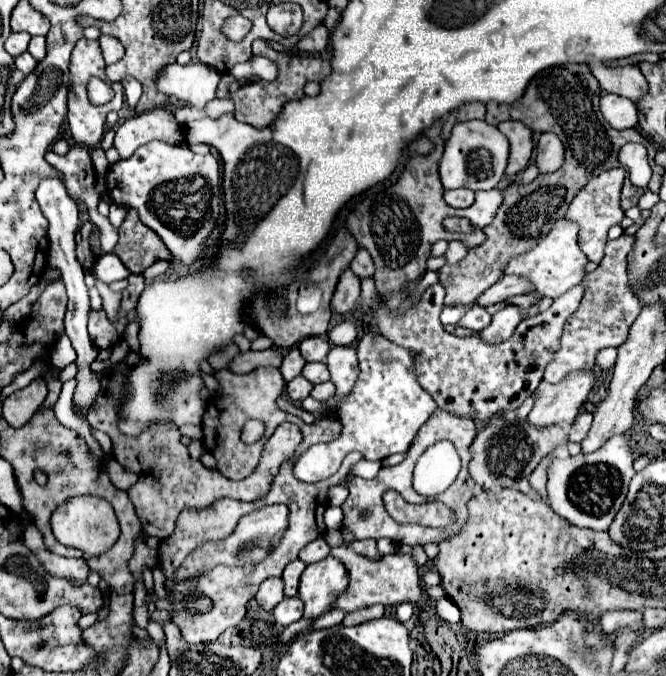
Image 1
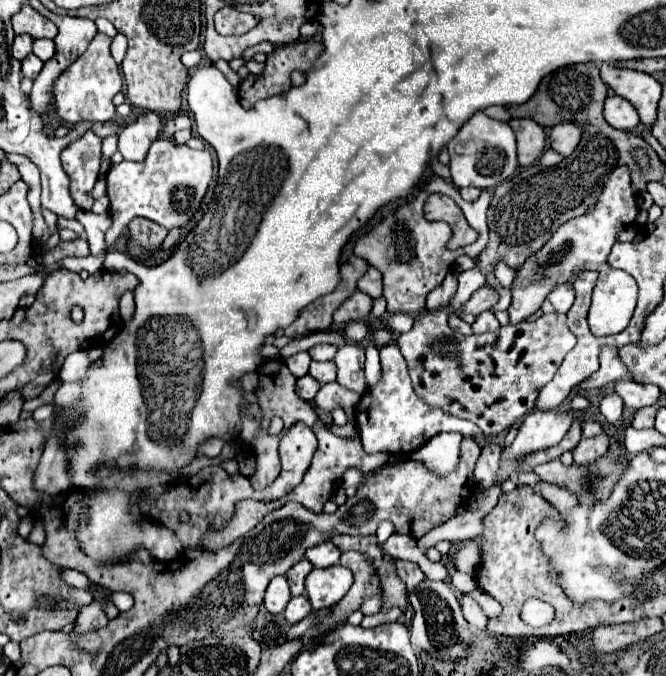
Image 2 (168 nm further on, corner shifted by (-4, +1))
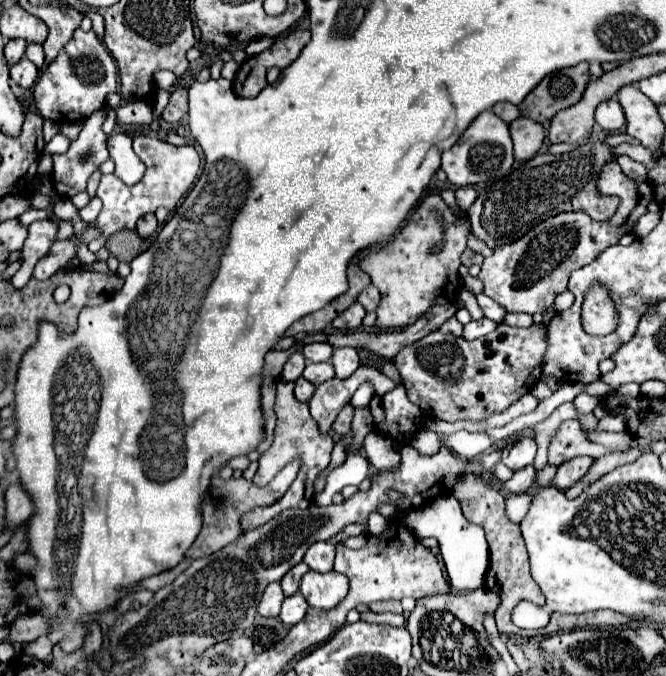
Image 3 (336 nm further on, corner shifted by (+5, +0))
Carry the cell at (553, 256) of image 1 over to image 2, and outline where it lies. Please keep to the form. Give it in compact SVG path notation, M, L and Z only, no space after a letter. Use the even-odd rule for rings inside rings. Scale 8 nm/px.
M562 283L562 285L554 287L548 295L548 301L554 305L556 311L566 313L574 303L574 285L572 283Z

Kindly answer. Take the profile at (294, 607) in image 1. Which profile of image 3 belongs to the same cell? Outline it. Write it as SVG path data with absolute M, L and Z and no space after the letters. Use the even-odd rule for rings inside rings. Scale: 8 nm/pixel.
M293 594L293 596L289 596L289 598L283 600L279 618L281 618L283 624L293 626L293 624L297 624L297 622L301 622L301 620L305 618L307 608L309 608L307 600L305 600L301 594Z

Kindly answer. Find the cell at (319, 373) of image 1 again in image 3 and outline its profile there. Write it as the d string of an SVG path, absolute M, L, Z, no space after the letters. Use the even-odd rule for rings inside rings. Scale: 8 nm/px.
M307 362L305 370L303 370L303 378L307 378L309 382L313 382L315 386L323 384L325 380L329 380L333 376L335 376L335 370L333 370L331 362L319 362L319 364Z

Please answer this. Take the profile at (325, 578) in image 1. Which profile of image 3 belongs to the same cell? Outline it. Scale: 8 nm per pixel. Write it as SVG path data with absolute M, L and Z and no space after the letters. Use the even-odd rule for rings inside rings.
M309 570L301 580L301 594L305 596L311 608L319 610L335 608L347 596L347 590L349 590L347 576L333 570L325 574Z

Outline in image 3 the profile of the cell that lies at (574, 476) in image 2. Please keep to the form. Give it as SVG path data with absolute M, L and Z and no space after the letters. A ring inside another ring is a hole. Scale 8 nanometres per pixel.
M529 466L529 468L523 468L523 470L515 472L511 480L503 482L503 488L505 488L505 492L507 492L507 494L527 492L527 490L531 490L533 480L535 480L535 470L533 470L533 466Z

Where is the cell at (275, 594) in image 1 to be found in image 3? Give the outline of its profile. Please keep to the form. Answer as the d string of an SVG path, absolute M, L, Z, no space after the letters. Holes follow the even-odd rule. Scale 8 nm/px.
M277 582L269 584L267 590L265 590L265 594L263 594L263 598L261 598L261 602L259 602L257 612L259 612L261 616L279 616L283 598L285 598L285 596L283 596L281 586L279 586Z

